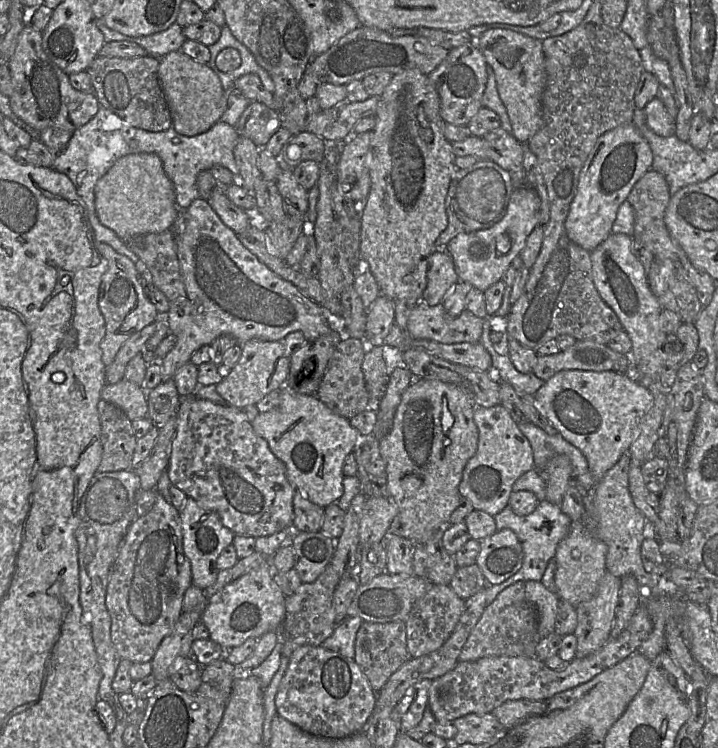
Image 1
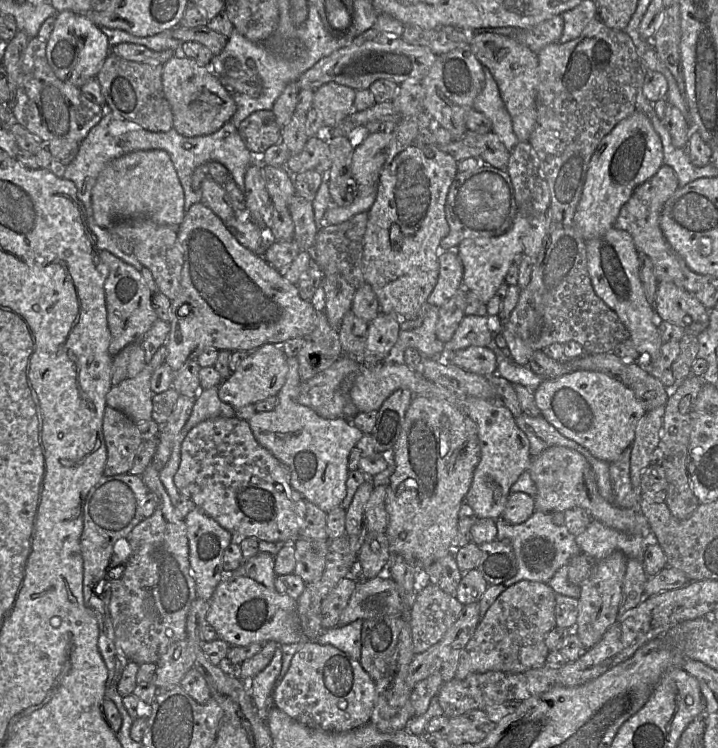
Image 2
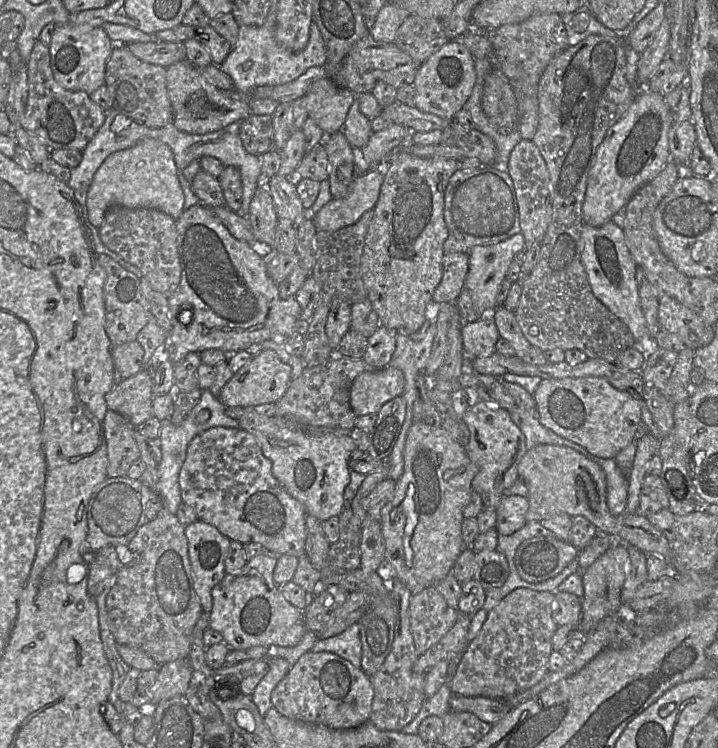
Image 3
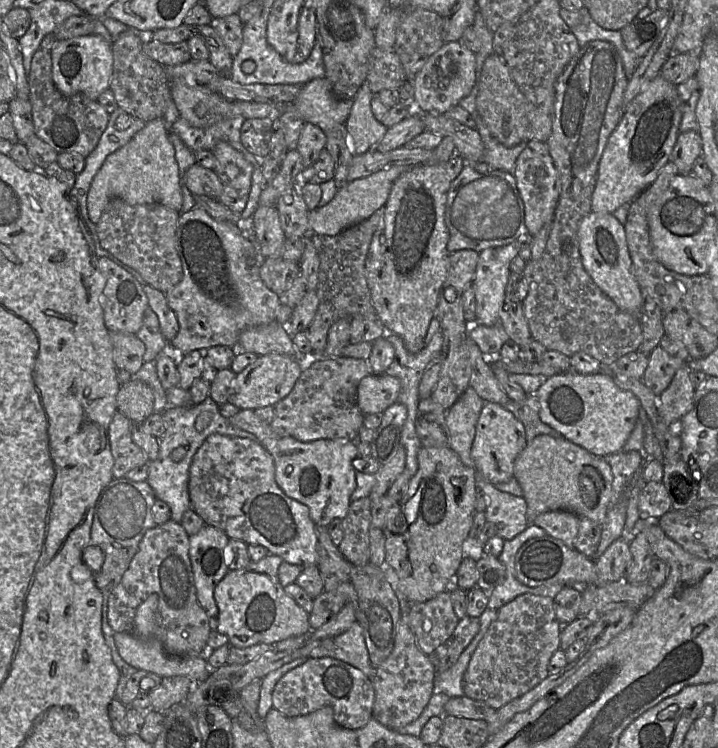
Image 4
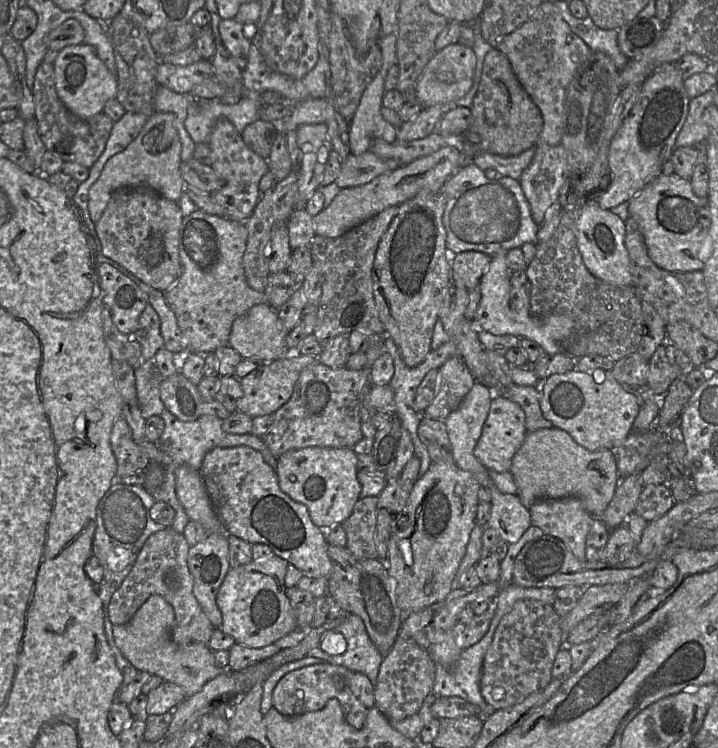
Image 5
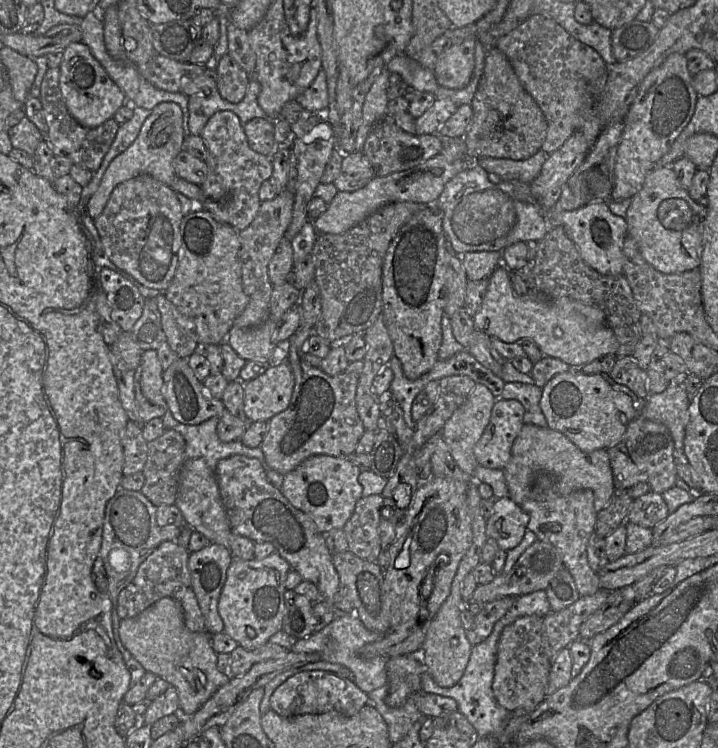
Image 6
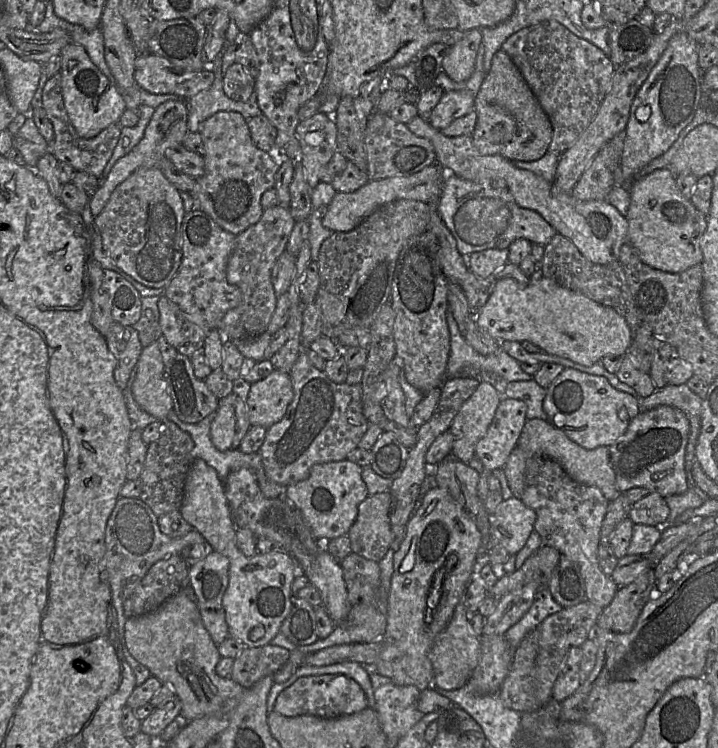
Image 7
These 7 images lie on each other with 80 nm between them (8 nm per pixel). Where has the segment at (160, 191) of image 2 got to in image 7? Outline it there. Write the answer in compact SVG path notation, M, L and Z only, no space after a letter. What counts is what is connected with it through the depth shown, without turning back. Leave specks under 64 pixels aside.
M170 100L160 104L149 121L142 140L125 156L120 158L111 169L102 186L92 195L90 208L96 218L109 201L111 194L124 180L140 167L158 167L159 161L166 158L168 149L182 145L187 129L187 105L186 100Z

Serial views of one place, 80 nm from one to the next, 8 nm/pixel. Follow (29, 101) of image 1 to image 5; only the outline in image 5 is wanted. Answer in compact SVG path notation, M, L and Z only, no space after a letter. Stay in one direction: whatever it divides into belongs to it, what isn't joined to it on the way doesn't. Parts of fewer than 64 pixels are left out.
M44 60L39 64L32 95L38 132L46 149L60 156L64 162L75 162L90 169L105 149L113 121L104 112L82 119L73 114L60 100L55 90L54 66Z

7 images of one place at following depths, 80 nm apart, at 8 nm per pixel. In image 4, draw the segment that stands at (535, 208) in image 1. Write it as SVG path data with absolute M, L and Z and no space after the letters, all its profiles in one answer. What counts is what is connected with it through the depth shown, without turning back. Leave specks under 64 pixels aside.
M524 242L488 248L479 253L471 288L476 298L477 324L494 326L499 323L499 310L505 300L510 275L510 262L519 254Z

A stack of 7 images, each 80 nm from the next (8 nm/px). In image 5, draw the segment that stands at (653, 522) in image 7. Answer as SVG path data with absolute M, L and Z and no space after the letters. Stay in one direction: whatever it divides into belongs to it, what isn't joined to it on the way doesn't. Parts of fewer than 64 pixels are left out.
M667 484L649 485L642 489L634 513L650 523L664 516L674 504Z

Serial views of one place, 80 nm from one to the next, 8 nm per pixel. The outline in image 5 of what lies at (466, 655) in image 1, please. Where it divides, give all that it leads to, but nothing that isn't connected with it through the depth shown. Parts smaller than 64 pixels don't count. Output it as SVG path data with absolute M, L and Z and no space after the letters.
M519 600L500 620L482 665L480 691L495 710L511 707L544 689L552 680L556 654L564 645L560 616L552 605Z

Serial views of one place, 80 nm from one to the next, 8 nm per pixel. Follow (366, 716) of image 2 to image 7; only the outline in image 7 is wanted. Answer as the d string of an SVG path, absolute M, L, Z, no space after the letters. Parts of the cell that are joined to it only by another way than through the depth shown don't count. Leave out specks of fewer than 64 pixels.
M324 674L298 678L278 695L274 711L285 717L309 715L333 719L354 714L366 707L366 695L357 682L342 674Z

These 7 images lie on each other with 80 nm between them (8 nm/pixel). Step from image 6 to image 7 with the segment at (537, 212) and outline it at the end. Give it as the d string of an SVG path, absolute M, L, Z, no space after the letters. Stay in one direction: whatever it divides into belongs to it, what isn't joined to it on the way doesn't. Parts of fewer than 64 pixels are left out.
M447 174L437 202L438 213L456 241L458 252L467 257L486 249L507 249L519 238L547 245L558 233L538 212L517 205L509 189L495 189Z

